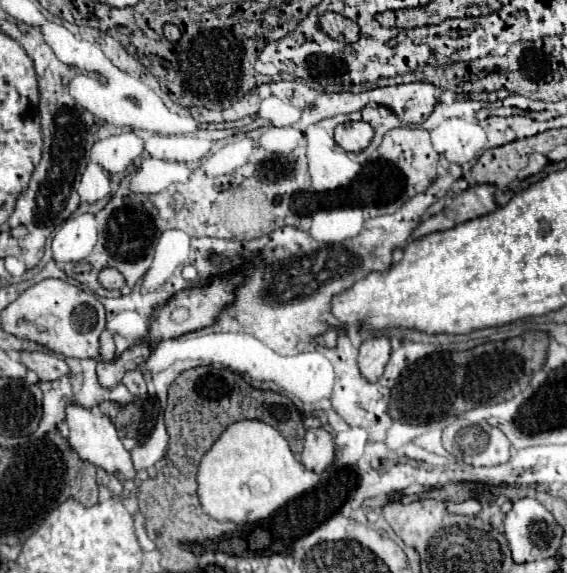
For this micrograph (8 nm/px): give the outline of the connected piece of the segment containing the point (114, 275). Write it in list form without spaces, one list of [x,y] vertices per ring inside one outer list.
[[[103,268],[99,272],[99,284],[107,290],[115,290],[115,288],[123,288],[125,280],[117,268]]]

